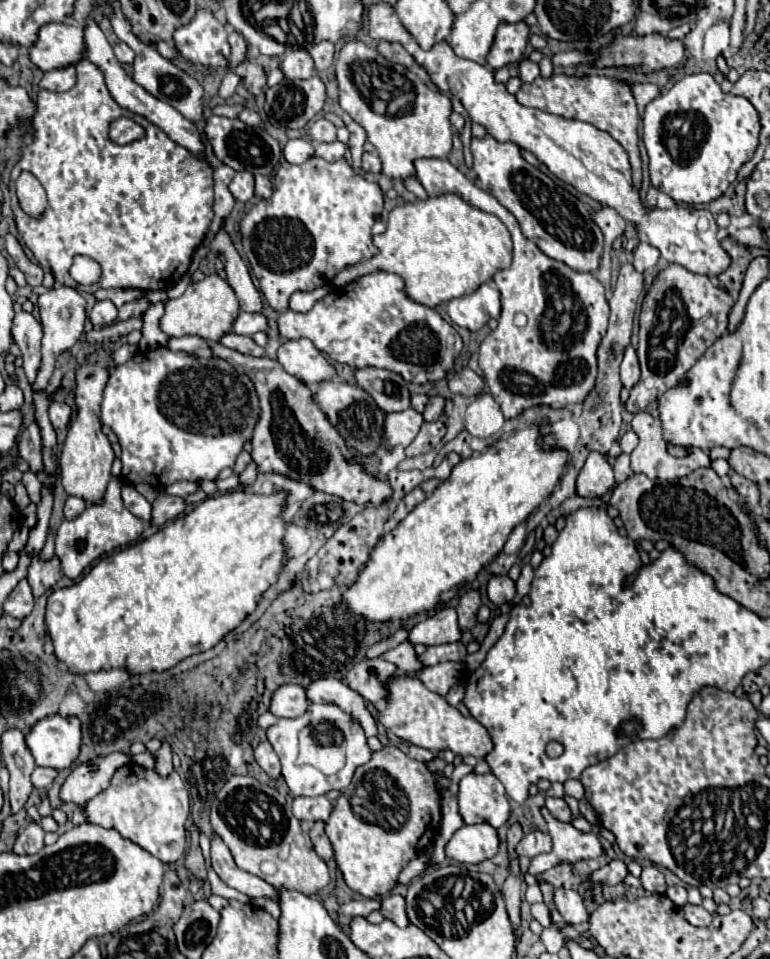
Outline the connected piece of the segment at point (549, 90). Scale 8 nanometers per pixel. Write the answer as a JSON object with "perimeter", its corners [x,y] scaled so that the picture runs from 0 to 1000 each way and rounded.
{"perimeter":[[[717,78],[714,82],[696,80],[691,87],[681,87],[670,97],[670,105],[681,112],[696,112],[712,116],[717,120],[727,120],[732,124],[753,124],[774,130],[782,137],[790,137],[818,162],[823,197],[831,197],[834,191],[834,167],[831,164],[829,133],[832,123],[826,116],[826,105],[813,87],[790,82],[784,78]]]}

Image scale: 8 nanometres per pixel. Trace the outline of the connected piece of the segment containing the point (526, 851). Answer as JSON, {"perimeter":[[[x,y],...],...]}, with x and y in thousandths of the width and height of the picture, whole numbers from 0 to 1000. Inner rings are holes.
{"perimeter":[[[691,864],[683,873],[678,873],[670,887],[675,894],[688,894],[688,896],[701,889],[714,889],[717,887],[717,873],[709,867]]]}

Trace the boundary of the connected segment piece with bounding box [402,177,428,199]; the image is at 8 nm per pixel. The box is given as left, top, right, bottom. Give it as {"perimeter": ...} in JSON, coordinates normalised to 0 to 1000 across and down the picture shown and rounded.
{"perimeter":[[[525,185],[522,191],[525,191],[525,195],[527,195],[530,199],[535,199],[543,208],[553,208],[553,205],[556,205],[556,201],[548,197],[548,193],[545,193],[538,185]]]}

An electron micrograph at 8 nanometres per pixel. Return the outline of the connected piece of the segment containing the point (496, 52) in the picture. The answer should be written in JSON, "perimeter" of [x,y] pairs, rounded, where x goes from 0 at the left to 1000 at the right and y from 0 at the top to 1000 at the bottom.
{"perimeter":[[[681,22],[652,24],[644,32],[642,47],[631,59],[634,70],[647,74],[652,70],[673,66],[683,53],[686,39],[688,39],[688,32],[686,32],[686,26]]]}

